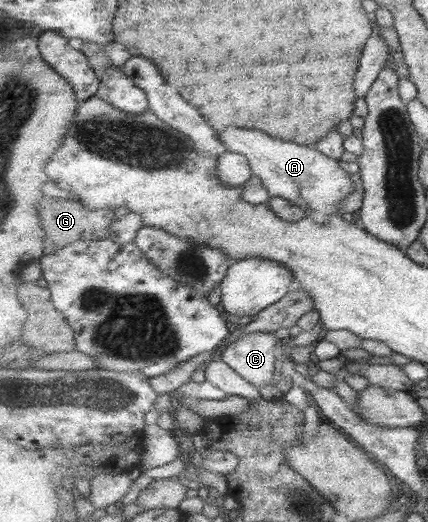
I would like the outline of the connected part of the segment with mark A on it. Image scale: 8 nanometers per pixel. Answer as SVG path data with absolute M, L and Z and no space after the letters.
M229 127L221 133L219 140L230 153L243 154L249 160L252 172L261 177L272 197L282 197L305 211L306 217L313 217L321 225L329 217L337 215L339 205L355 191L351 173L347 173L339 160L317 151L313 146L275 139L257 129Z

